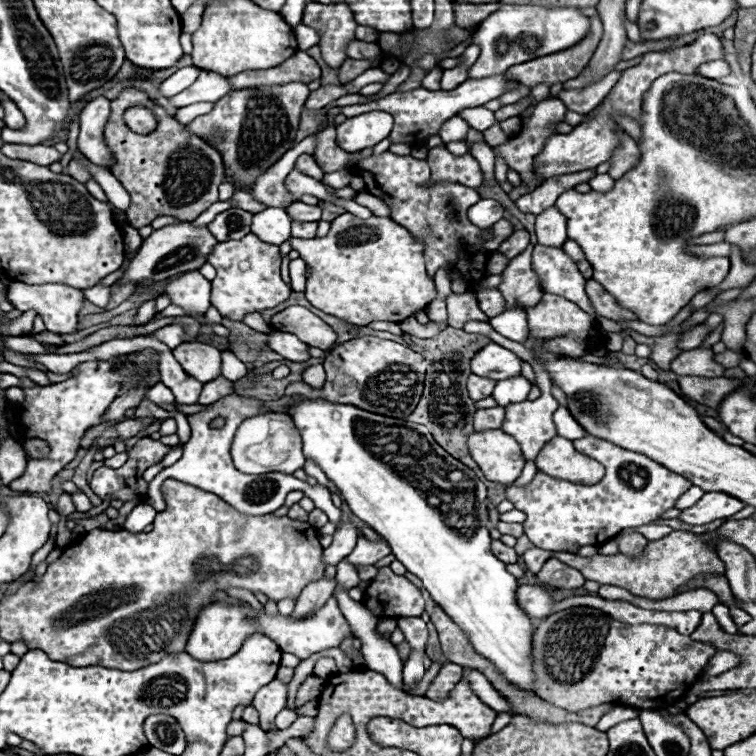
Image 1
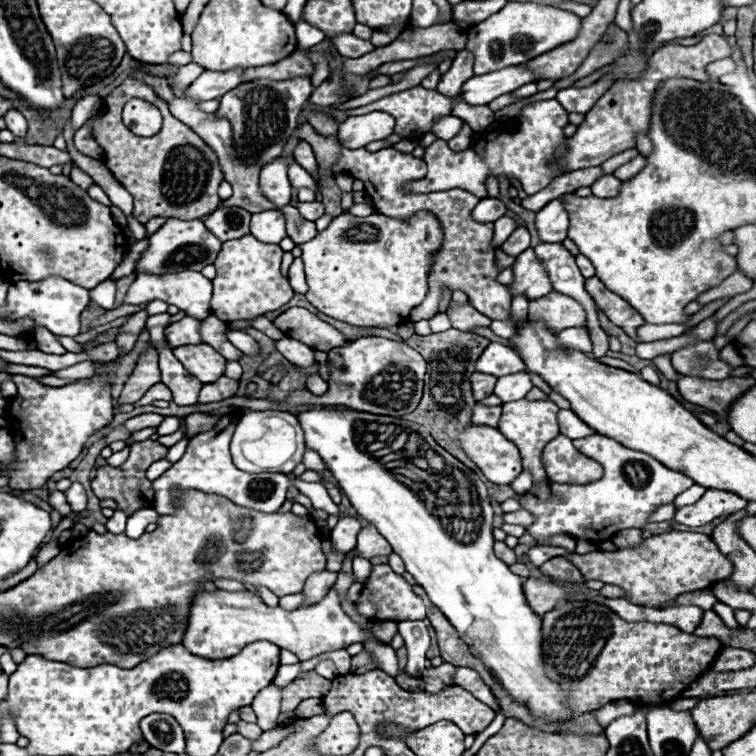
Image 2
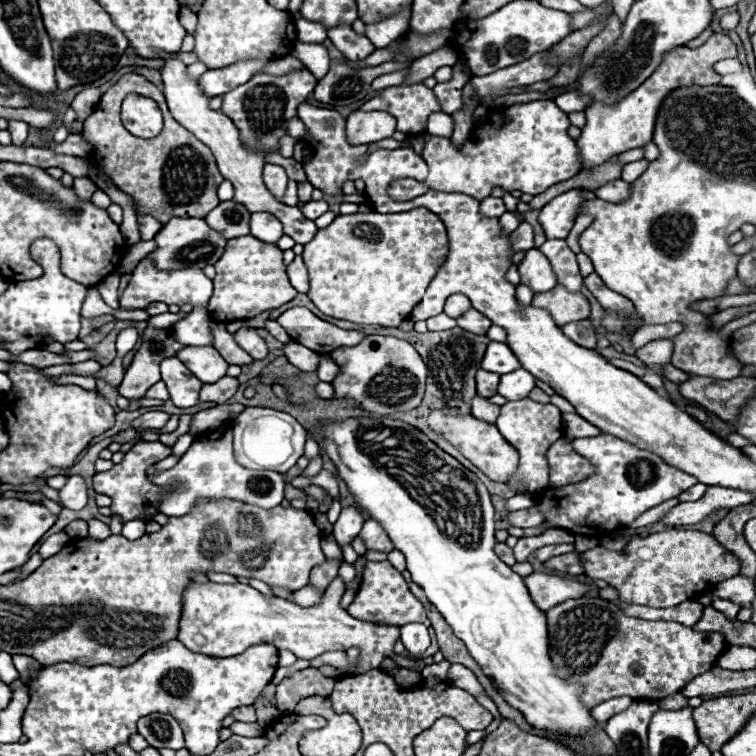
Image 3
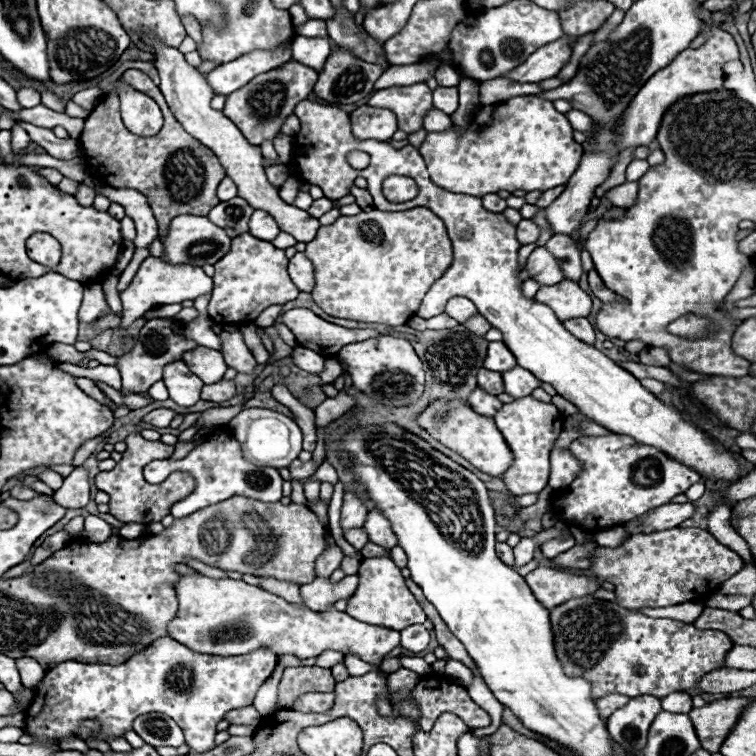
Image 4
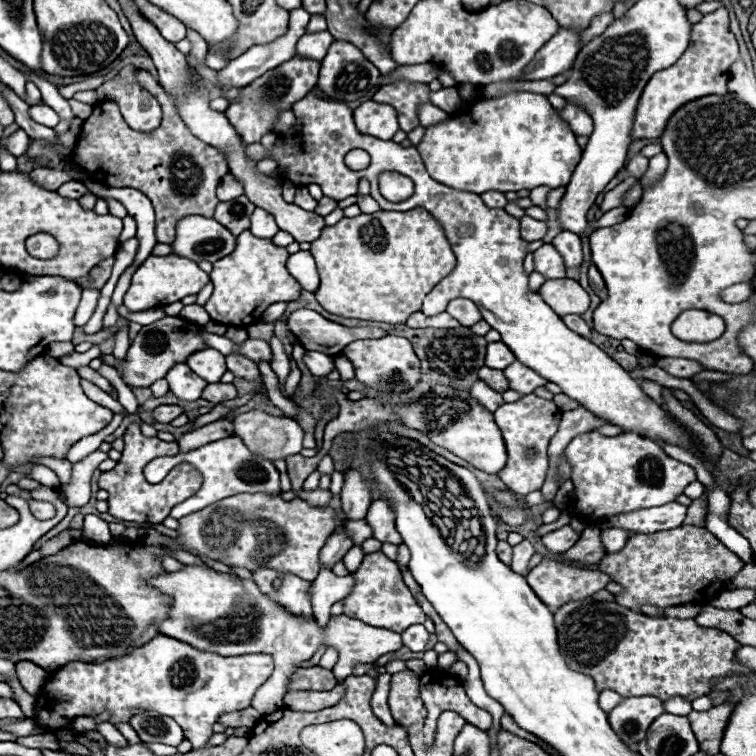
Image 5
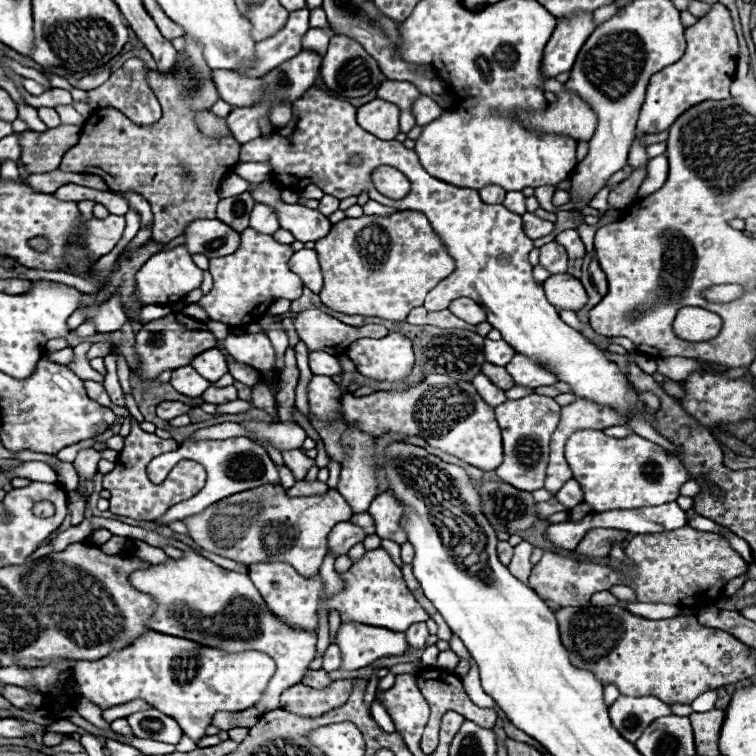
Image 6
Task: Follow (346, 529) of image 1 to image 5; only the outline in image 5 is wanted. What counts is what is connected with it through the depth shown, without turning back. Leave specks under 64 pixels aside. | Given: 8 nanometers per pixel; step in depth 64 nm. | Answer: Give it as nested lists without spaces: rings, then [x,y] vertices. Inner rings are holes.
[[[358,470],[346,472],[346,482],[342,488],[342,510],[346,520],[366,518],[370,502],[370,482],[366,482]]]

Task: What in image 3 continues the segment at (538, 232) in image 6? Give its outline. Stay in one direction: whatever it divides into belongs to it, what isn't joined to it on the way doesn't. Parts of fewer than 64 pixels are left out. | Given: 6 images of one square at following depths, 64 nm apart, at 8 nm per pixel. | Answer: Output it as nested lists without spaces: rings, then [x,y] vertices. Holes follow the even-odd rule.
[[[522,222],[510,236],[510,248],[512,252],[522,252],[522,250],[530,250],[532,248],[532,240],[534,240],[534,232],[532,226],[528,222]]]

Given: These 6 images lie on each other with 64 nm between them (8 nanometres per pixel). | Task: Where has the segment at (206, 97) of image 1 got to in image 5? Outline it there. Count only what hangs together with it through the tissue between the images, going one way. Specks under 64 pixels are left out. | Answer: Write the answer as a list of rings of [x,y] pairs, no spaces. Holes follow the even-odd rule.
[[[294,8],[290,10],[290,26],[288,26],[288,32],[280,38],[276,38],[274,42],[270,44],[264,44],[264,46],[252,46],[248,52],[244,52],[242,56],[234,58],[228,62],[228,66],[224,66],[222,70],[218,70],[216,78],[220,82],[220,86],[224,90],[230,90],[230,88],[244,88],[248,86],[252,80],[256,80],[258,76],[266,74],[268,70],[274,70],[278,68],[282,62],[288,62],[290,58],[296,56],[296,42],[302,34],[306,34],[306,24],[310,20],[310,14],[304,10],[304,8]]]

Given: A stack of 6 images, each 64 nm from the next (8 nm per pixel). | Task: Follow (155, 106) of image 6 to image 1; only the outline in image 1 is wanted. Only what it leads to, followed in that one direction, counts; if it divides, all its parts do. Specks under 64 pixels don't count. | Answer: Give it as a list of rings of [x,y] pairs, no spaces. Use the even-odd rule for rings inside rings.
[[[140,106],[126,110],[124,118],[126,118],[126,124],[138,134],[148,134],[156,128],[156,118],[152,116],[152,112],[146,108],[140,108]]]

